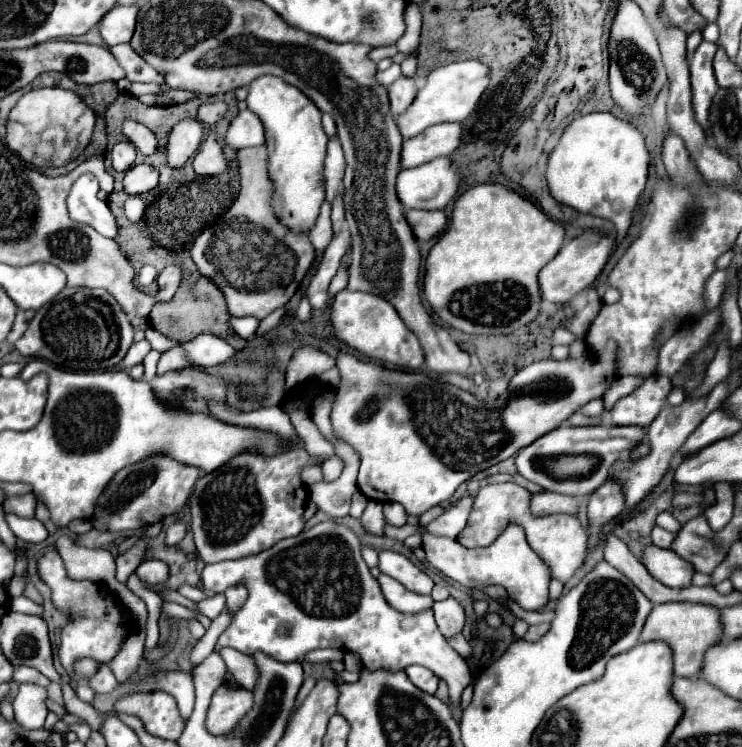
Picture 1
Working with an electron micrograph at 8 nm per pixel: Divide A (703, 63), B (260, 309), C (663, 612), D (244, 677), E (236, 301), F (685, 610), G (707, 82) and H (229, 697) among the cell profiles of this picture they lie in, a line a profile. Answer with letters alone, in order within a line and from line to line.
A G
B E
C F
D
H

